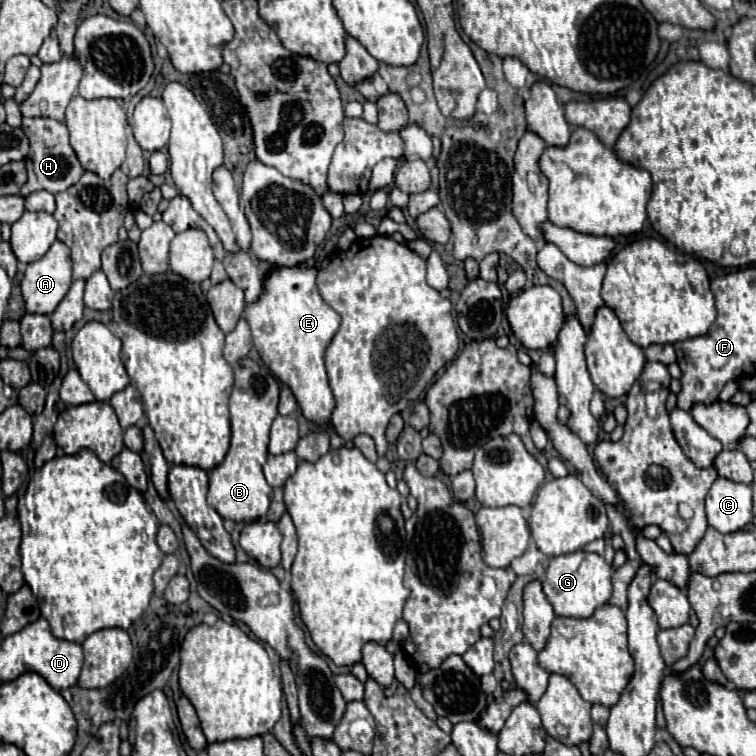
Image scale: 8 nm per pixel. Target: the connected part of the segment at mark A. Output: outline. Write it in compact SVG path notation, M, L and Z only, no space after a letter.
M56 240L50 246L50 250L40 260L28 264L28 268L24 272L24 280L22 280L20 288L22 288L22 296L24 296L24 302L26 302L26 312L50 316L56 310L56 306L62 302L62 298L66 296L70 284L72 284L70 250L68 250L68 246L64 246L62 242Z

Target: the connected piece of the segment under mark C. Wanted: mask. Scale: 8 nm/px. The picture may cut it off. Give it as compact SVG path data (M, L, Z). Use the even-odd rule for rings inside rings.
M718 478L706 496L708 524L722 534L736 532L752 522L752 488Z

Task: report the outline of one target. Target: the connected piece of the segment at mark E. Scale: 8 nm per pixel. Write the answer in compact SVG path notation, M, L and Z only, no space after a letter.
M294 266L294 268L274 268L264 280L262 296L254 304L248 304L244 310L244 318L250 324L254 346L262 358L262 362L294 392L302 414L308 420L326 424L330 422L330 414L334 410L334 398L328 386L326 368L324 368L324 350L330 344L332 336L340 328L340 316L322 300L316 286L316 268L310 266Z

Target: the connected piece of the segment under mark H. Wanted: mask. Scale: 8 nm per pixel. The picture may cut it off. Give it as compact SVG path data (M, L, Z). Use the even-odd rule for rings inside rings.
M24 118L22 130L26 132L26 138L30 140L30 154L24 160L28 170L28 182L20 190L22 196L28 196L36 190L58 194L80 180L80 176L84 174L84 168L80 166L72 146L68 144L68 130L64 122L58 122L52 118Z

